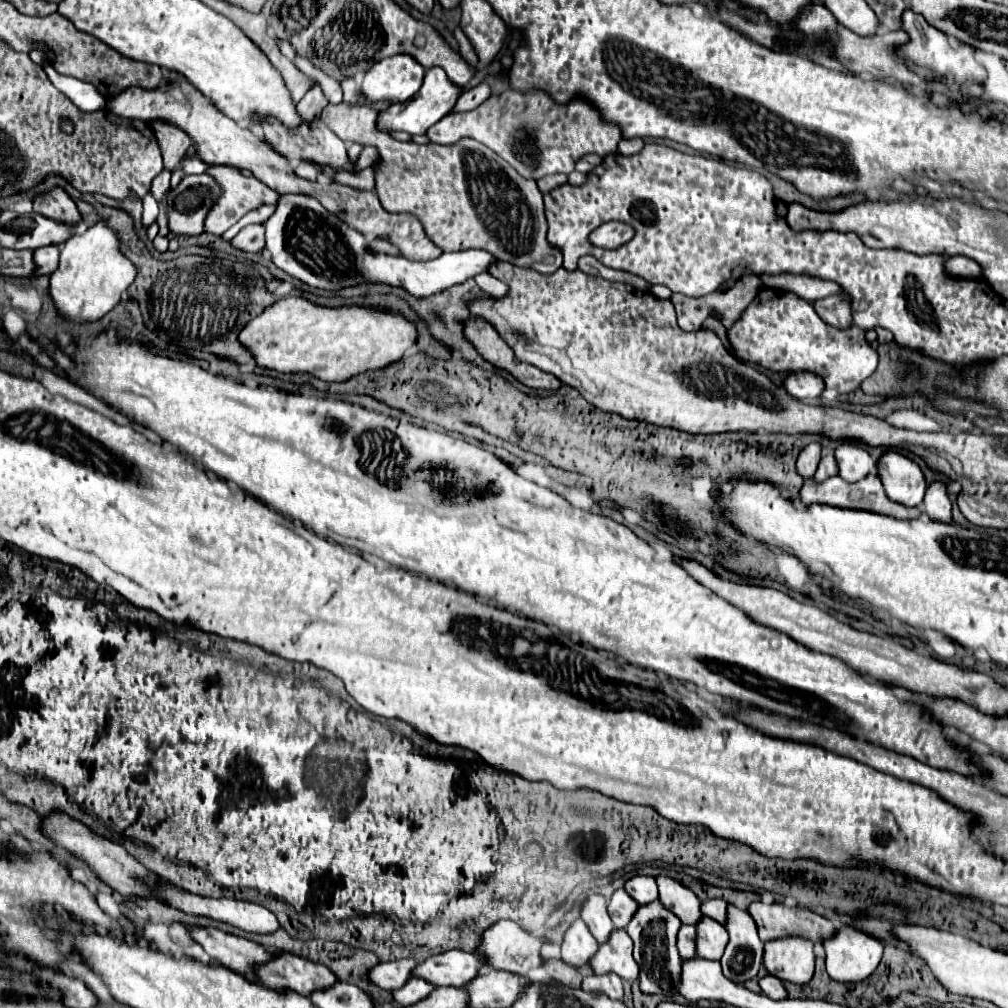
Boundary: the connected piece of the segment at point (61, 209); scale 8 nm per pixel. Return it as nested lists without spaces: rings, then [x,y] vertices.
[[[53,186],[47,192],[37,194],[33,198],[33,210],[47,218],[57,218],[59,222],[77,222],[77,218],[81,218],[73,198],[61,186]]]

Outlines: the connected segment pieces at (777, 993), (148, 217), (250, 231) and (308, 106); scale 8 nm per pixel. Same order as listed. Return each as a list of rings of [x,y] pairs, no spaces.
[[[771,974],[759,978],[759,986],[761,986],[761,992],[765,992],[773,1000],[783,1000],[787,996],[787,992],[783,988],[783,982],[779,978],[771,976]]]
[[[147,192],[145,194],[145,198],[143,198],[143,224],[145,226],[149,226],[153,220],[157,220],[157,200],[153,198],[153,194],[151,192]]]
[[[253,224],[253,226],[245,226],[233,240],[231,244],[239,250],[247,250],[247,252],[259,252],[265,248],[265,232],[261,226]]]
[[[317,81],[297,104],[297,111],[306,122],[319,119],[322,110],[328,105],[322,89]]]

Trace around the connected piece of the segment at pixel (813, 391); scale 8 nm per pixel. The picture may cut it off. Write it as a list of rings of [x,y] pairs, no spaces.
[[[793,372],[783,380],[783,388],[795,396],[795,398],[819,398],[825,384],[821,382],[821,378],[817,378],[815,374],[803,374],[803,372]]]

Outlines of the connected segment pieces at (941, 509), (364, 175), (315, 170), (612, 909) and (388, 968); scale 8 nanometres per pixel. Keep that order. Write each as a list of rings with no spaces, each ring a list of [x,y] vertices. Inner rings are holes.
[[[931,482],[925,492],[925,514],[941,522],[951,522],[951,500],[943,482]]]
[[[325,168],[323,176],[337,184],[345,184],[345,186],[359,188],[359,190],[373,190],[373,186],[375,186],[373,168],[365,168],[365,170],[361,170],[361,174],[345,174],[345,172],[335,172],[333,168]]]
[[[301,162],[297,168],[295,168],[297,176],[301,178],[307,178],[307,180],[317,180],[317,176],[321,174],[321,166],[319,164],[313,164],[313,162]]]
[[[623,888],[615,890],[609,904],[607,904],[607,910],[609,910],[609,916],[615,924],[615,928],[625,928],[629,924],[629,918],[637,910],[637,906],[639,904],[633,902],[633,898],[629,898],[629,894]]]
[[[395,960],[395,962],[381,962],[367,972],[371,984],[383,990],[395,990],[403,986],[405,980],[411,978],[411,970],[417,966],[417,960]]]

